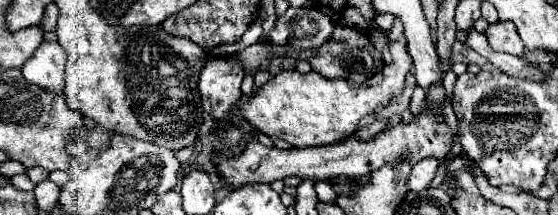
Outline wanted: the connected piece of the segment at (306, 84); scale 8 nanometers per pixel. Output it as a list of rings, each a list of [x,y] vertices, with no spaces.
[[[395,17],[393,27],[387,31],[387,39],[389,39],[389,45],[383,49],[383,69],[379,73],[375,73],[373,77],[369,77],[365,83],[351,83],[341,77],[325,79],[313,71],[311,73],[299,73],[295,69],[281,71],[279,75],[271,77],[265,85],[255,89],[251,97],[239,99],[237,103],[233,103],[229,109],[229,115],[245,119],[247,123],[251,123],[255,129],[269,135],[271,139],[285,139],[293,147],[315,147],[315,145],[337,143],[337,141],[345,139],[347,135],[353,135],[357,129],[357,123],[365,115],[371,115],[371,113],[375,113],[375,109],[385,107],[395,95],[399,95],[403,91],[405,75],[411,69],[411,55],[407,53],[407,39],[403,35],[403,23],[399,17]]]

